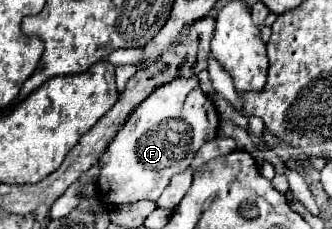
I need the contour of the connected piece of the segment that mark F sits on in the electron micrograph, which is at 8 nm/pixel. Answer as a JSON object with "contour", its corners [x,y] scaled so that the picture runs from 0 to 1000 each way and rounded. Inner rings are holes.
{"contour":[[[521,345],[473,380],[389,502],[352,598],[298,703],[292,843],[316,895],[377,895],[425,869],[473,878],[509,782],[557,747],[599,642],[654,598],[660,502],[642,441],[605,397],[599,345]]]}

